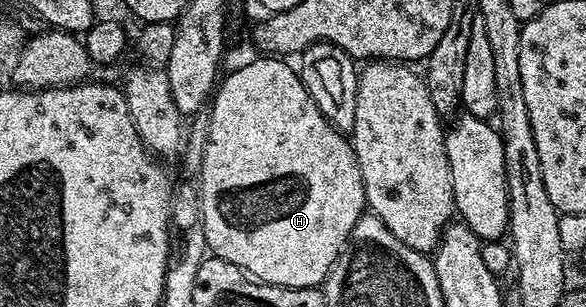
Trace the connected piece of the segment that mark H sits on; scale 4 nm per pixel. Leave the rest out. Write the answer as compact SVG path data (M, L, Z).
M264 56L236 68L228 77L225 75L219 81L214 95L210 100L208 112L208 141L202 158L202 170L198 187L200 189L200 224L202 225L202 239L207 251L215 259L225 260L238 266L249 276L262 284L277 284L283 288L314 288L323 285L328 279L328 271L336 263L337 256L344 250L348 236L354 226L366 212L364 199L364 183L358 166L358 158L354 154L349 137L340 132L318 110L318 106L310 98L306 86L300 81L299 71L292 68L287 59L275 56Z

